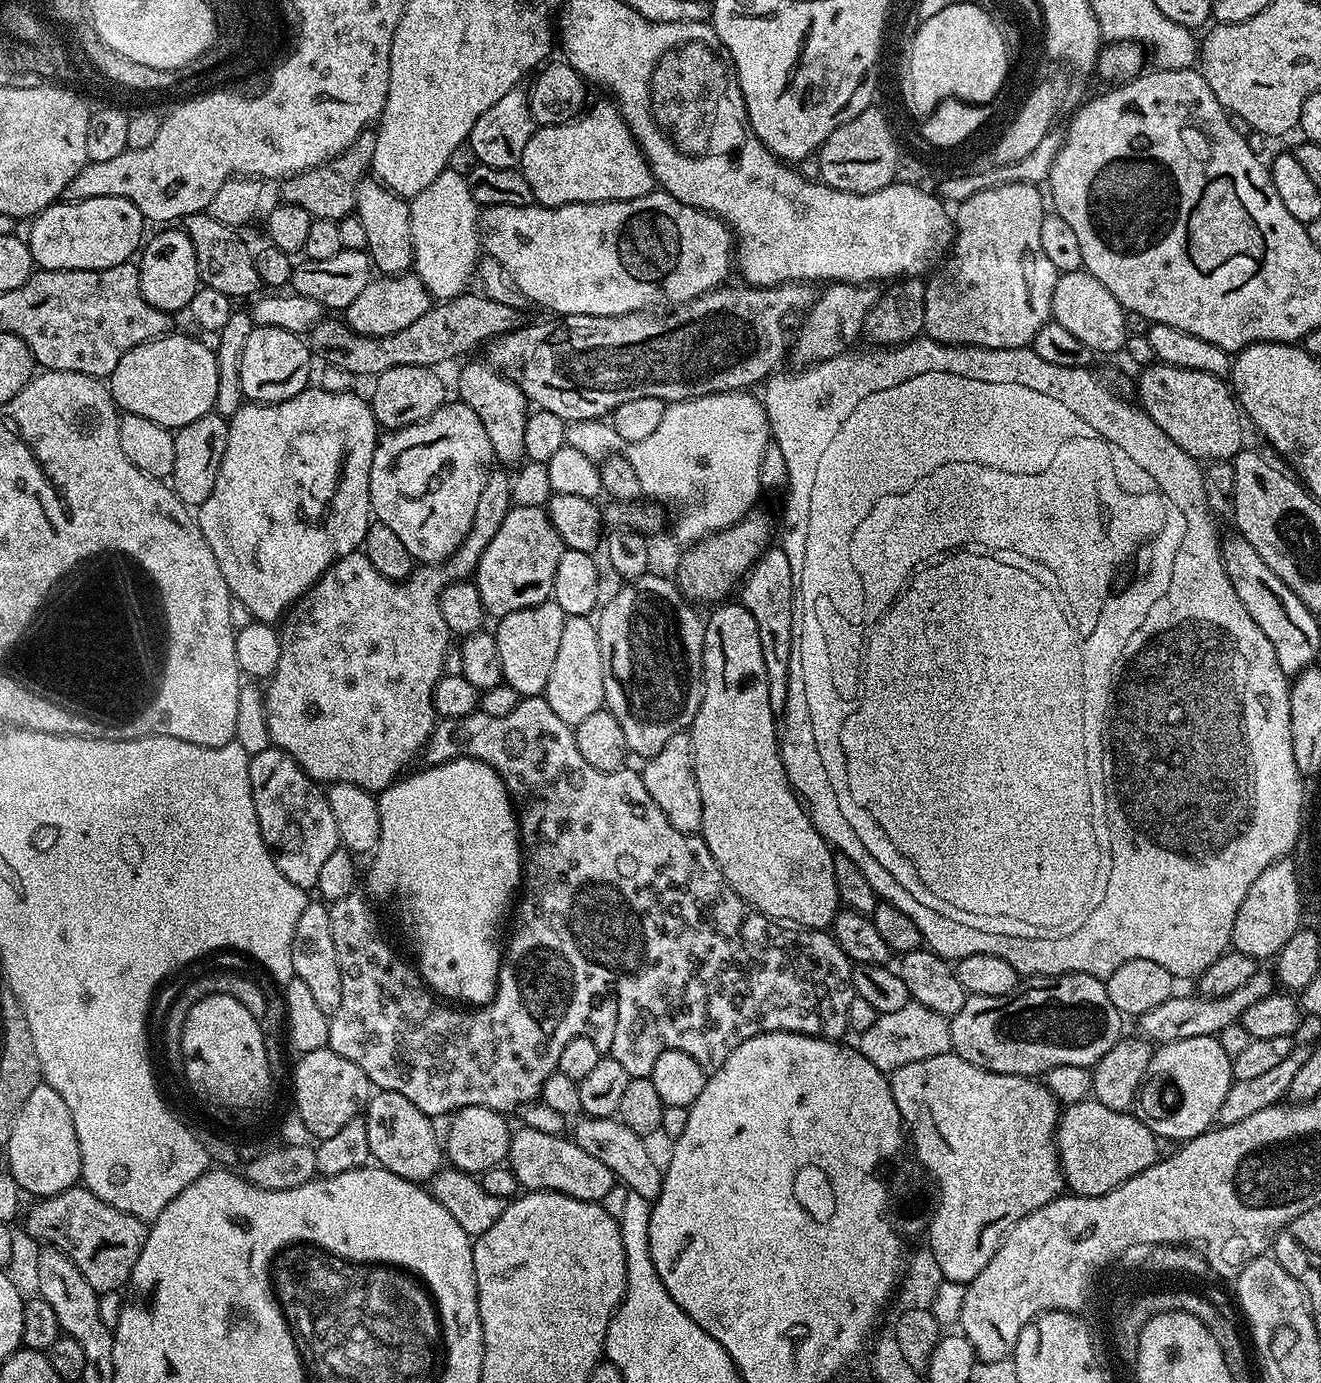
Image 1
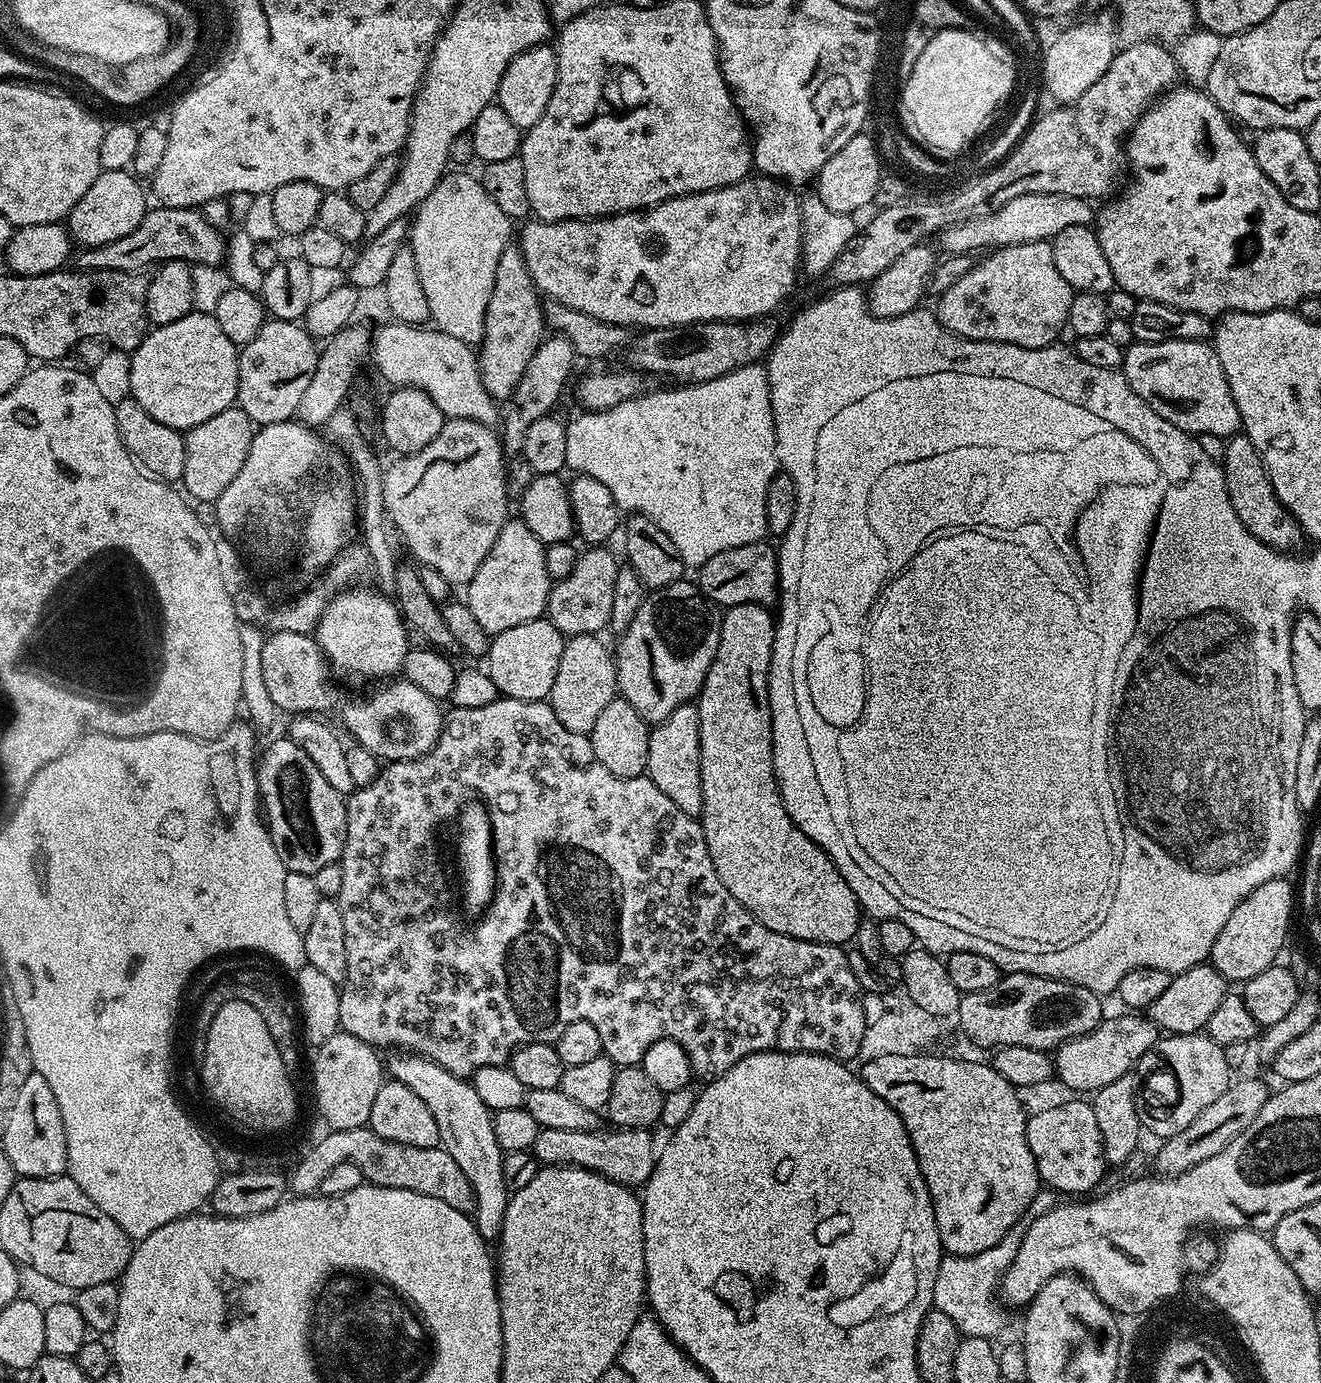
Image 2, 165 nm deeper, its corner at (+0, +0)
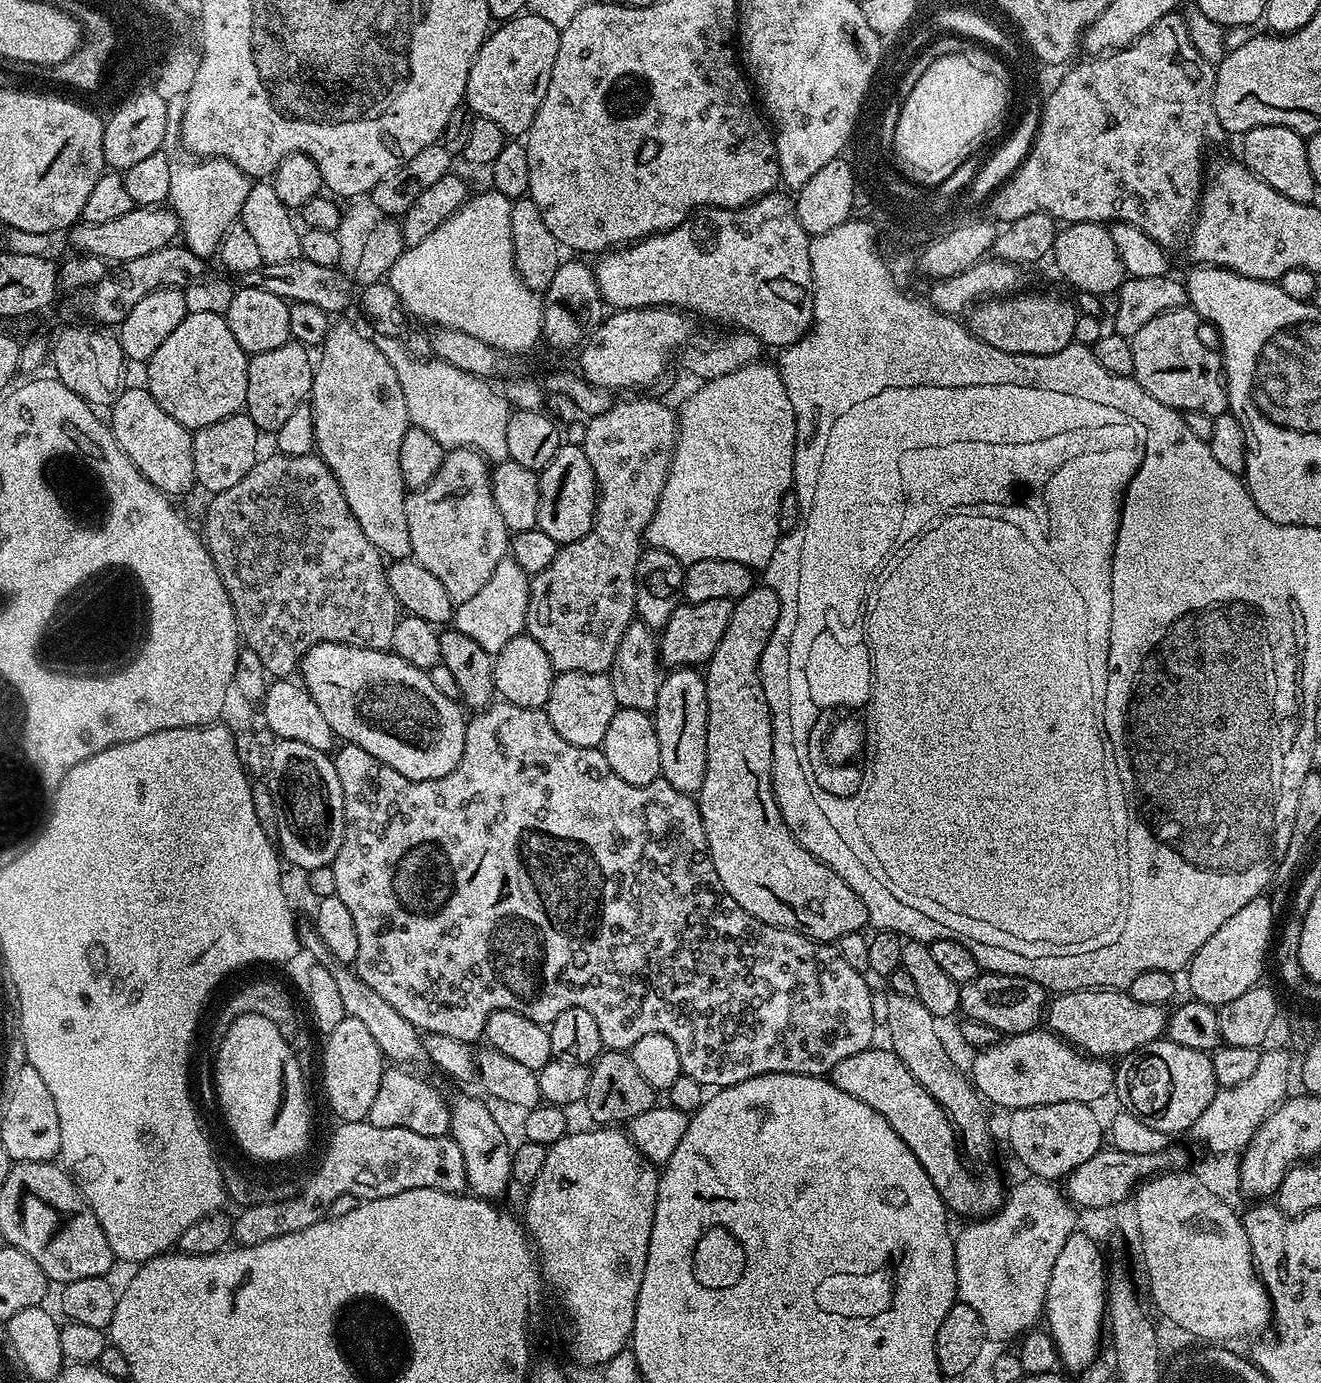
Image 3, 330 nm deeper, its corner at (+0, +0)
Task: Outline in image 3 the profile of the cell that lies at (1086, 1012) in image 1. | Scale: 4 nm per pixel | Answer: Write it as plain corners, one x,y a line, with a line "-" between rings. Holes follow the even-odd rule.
984,972
974,982
960,985
960,1012
969,1020
992,1027
999,1034
1017,1036
1033,1031
1045,1019
1049,993
1041,984
1005,972

